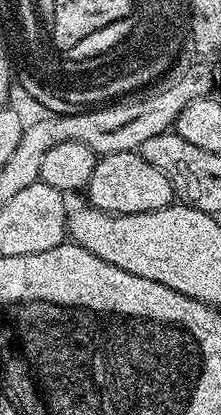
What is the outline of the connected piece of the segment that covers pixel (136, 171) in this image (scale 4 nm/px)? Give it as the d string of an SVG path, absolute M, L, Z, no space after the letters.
M132 150L98 157L95 172L91 172L88 194L88 201L96 209L105 210L109 214L155 212L174 201L171 180L167 180L167 176L163 176L155 164L147 164L140 152Z

